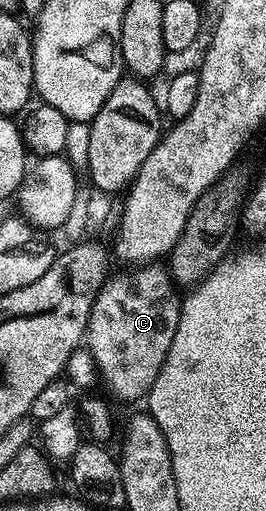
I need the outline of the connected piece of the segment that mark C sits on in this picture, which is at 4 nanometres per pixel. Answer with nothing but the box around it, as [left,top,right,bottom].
[86,264,182,402]

